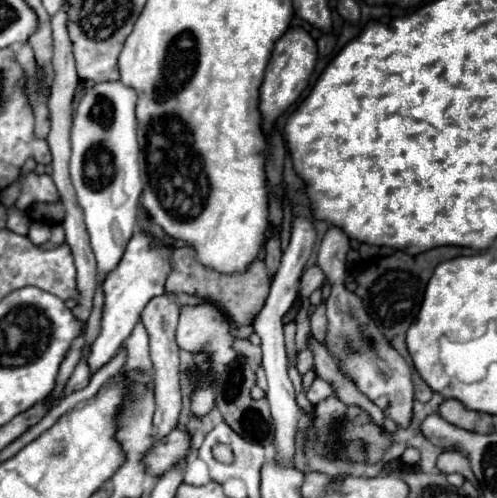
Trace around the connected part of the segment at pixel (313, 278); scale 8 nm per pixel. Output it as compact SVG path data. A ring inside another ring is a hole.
M311 265L303 277L301 277L301 285L299 285L299 293L303 297L309 297L313 291L321 289L323 287L323 281L325 281L325 273L321 271L319 265Z

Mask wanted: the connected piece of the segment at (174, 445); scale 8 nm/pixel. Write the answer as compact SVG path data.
M173 429L165 439L157 441L153 449L145 455L145 465L149 475L163 475L169 467L175 467L181 459L187 457L191 449L191 431L189 429Z

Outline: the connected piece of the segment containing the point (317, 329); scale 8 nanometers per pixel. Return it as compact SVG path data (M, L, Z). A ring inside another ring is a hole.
M325 303L317 305L313 317L311 317L311 335L317 343L325 345L327 347L327 341L325 341L325 335L327 335L327 315L325 315Z

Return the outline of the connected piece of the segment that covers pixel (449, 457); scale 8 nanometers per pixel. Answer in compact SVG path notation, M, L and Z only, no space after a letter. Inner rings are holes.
M443 451L437 459L437 469L441 473L461 473L465 479L475 479L469 459L459 451Z

